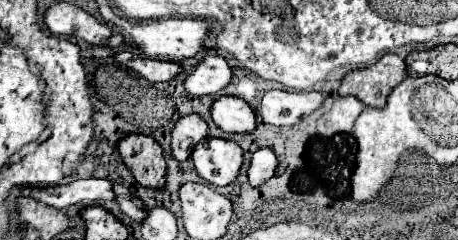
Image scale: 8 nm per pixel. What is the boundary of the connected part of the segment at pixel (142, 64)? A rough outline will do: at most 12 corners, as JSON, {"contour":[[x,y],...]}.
{"contour":[[118,52],[116,62],[150,82],[170,82],[182,72],[176,62]]}

